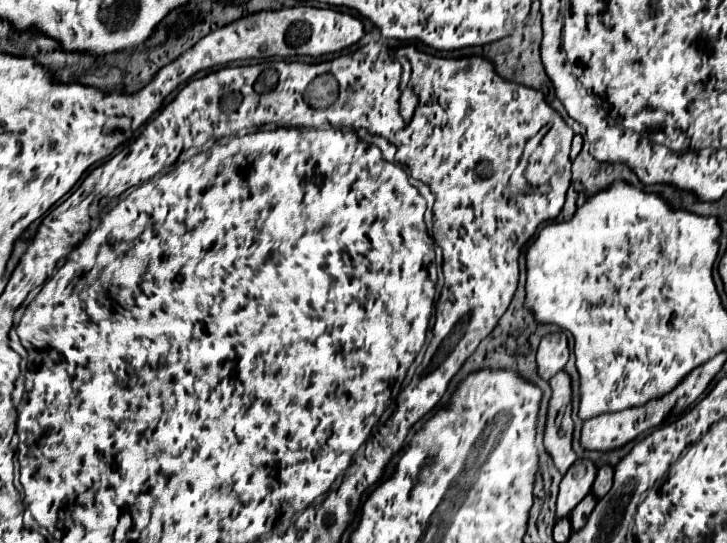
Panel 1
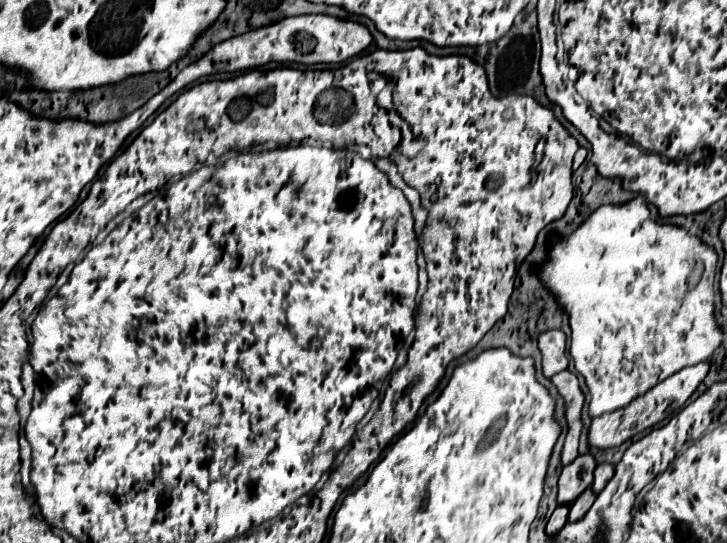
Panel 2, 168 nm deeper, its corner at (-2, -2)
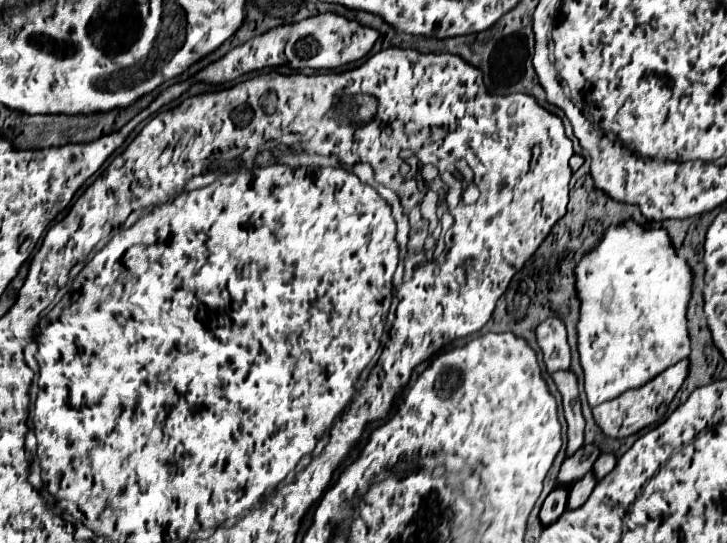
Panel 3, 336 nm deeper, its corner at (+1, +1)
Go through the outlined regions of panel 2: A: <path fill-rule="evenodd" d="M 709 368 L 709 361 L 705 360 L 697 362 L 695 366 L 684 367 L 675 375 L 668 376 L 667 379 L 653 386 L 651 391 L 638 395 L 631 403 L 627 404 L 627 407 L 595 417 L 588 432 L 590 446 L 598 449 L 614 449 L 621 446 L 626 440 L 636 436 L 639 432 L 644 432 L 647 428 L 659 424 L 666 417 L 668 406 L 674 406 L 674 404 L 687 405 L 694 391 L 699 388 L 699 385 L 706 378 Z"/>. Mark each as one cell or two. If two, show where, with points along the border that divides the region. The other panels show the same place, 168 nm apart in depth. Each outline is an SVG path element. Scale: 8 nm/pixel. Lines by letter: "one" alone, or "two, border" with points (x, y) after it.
A: one

